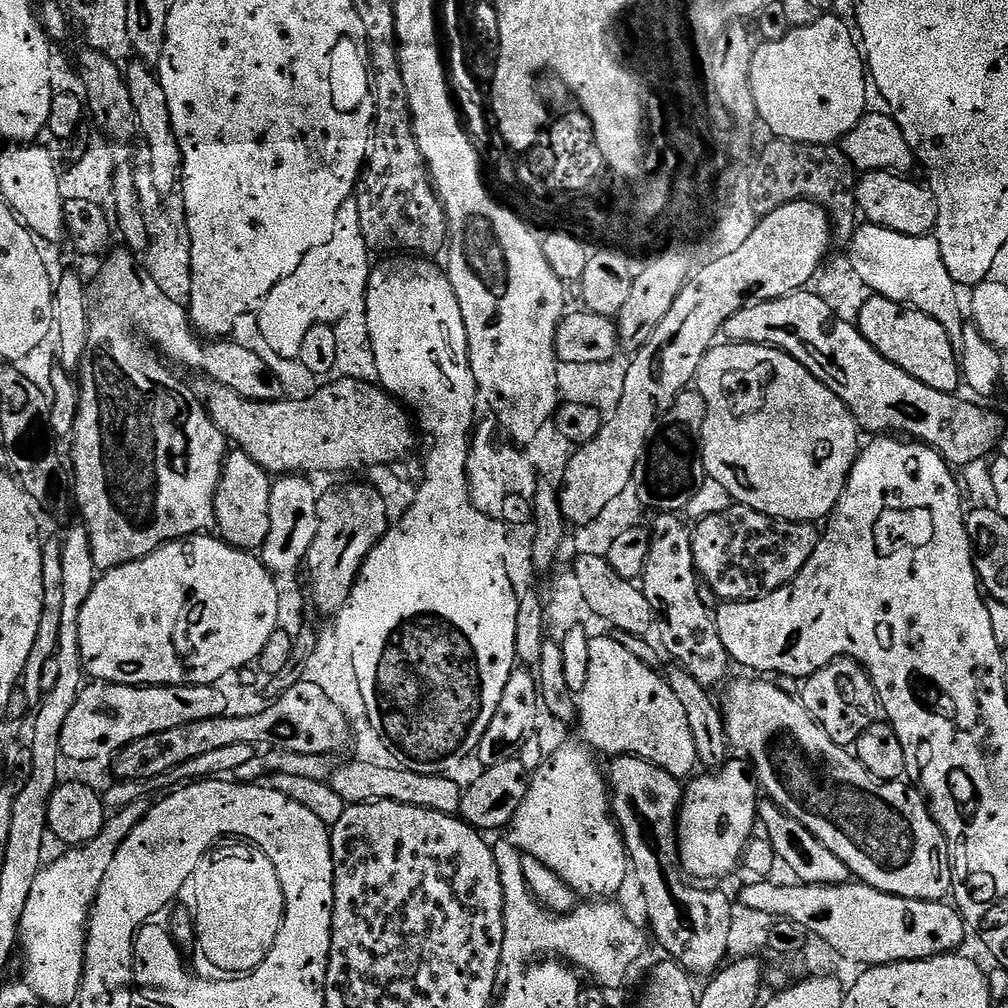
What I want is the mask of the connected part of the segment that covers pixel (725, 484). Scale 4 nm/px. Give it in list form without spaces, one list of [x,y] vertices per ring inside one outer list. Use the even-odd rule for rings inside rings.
[[[720,342],[708,349],[708,352],[702,358],[702,362],[696,371],[694,381],[695,391],[700,393],[706,408],[706,418],[702,422],[700,431],[700,461],[704,464],[706,476],[718,482],[729,494],[732,502],[735,502],[741,508],[758,510],[767,516],[773,516],[775,520],[794,520],[797,522],[817,522],[823,521],[831,516],[832,511],[836,509],[836,504],[844,494],[844,487],[848,484],[848,476],[852,473],[852,467],[856,461],[858,453],[862,448],[861,429],[852,417],[852,411],[839,400],[832,391],[802,362],[798,362],[788,352],[783,352],[781,348],[769,348],[763,344],[734,344],[731,342]]]

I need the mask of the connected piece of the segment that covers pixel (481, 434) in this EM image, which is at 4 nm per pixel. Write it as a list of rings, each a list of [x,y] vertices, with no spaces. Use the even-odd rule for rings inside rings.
[[[493,423],[477,425],[475,436],[480,440],[469,449],[467,460],[468,489],[475,508],[495,520],[502,520],[506,507],[504,500],[512,493],[533,501],[539,481],[533,455],[520,449],[510,440],[497,434]]]

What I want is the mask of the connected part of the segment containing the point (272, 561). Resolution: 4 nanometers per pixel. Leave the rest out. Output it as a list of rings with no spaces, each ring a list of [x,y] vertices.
[[[284,474],[270,490],[270,534],[266,534],[262,559],[269,572],[292,572],[308,559],[308,551],[318,531],[318,491],[304,474]]]

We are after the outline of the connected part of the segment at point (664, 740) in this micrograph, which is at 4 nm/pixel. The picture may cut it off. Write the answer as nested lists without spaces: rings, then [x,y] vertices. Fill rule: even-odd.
[[[595,635],[590,639],[590,670],[586,686],[578,695],[579,720],[580,732],[584,735],[585,742],[590,747],[605,752],[608,758],[637,756],[651,764],[657,764],[677,778],[691,777],[697,771],[694,734],[690,734],[690,722],[686,719],[686,709],[682,707],[682,702],[678,702],[667,679],[657,669],[638,662],[638,658],[634,658],[634,654],[630,654],[630,650],[626,650],[619,639],[612,637],[611,640],[608,636]]]

